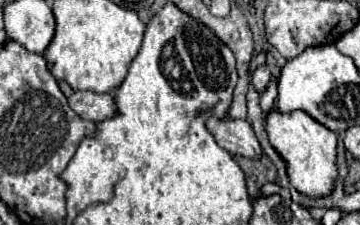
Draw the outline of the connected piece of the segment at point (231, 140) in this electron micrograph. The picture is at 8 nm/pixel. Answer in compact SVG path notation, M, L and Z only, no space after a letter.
M208 117L206 129L212 133L216 143L232 155L242 155L242 157L252 157L252 159L262 155L260 143L258 143L250 123L244 119Z

